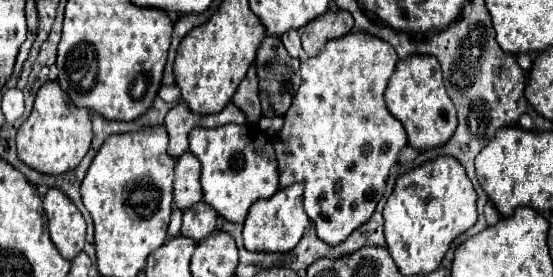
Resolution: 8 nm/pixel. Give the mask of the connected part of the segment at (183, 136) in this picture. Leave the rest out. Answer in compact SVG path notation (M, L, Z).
M179 102L175 108L171 108L167 112L165 124L163 124L167 128L167 134L169 134L169 156L179 158L181 154L187 152L187 148L189 148L189 132L193 128L217 128L217 126L223 126L223 124L229 124L229 122L245 124L247 118L233 104L229 104L219 114L201 116L201 114L193 114L183 102Z

